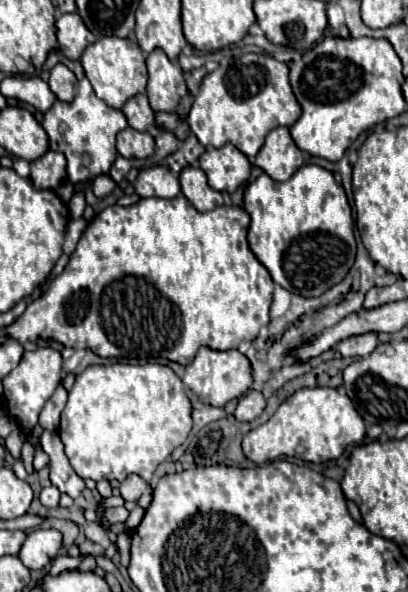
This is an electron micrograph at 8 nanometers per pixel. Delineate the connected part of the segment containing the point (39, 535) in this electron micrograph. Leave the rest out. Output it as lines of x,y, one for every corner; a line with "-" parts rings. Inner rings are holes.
34,529
26,537
18,557
22,559
22,563
28,569
38,571
38,569
46,569
56,559
60,547
62,547
62,533
60,531
56,531
56,529

